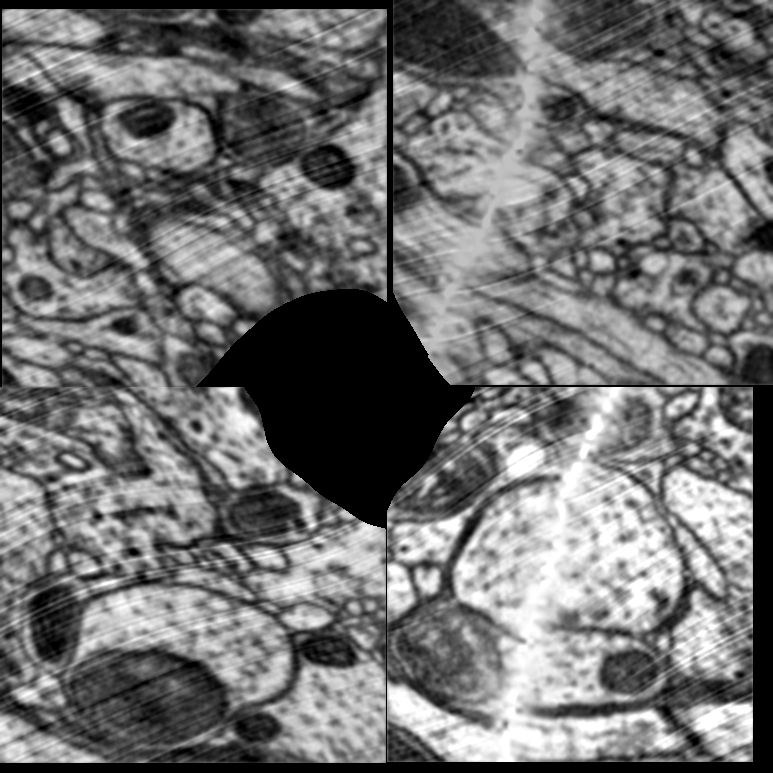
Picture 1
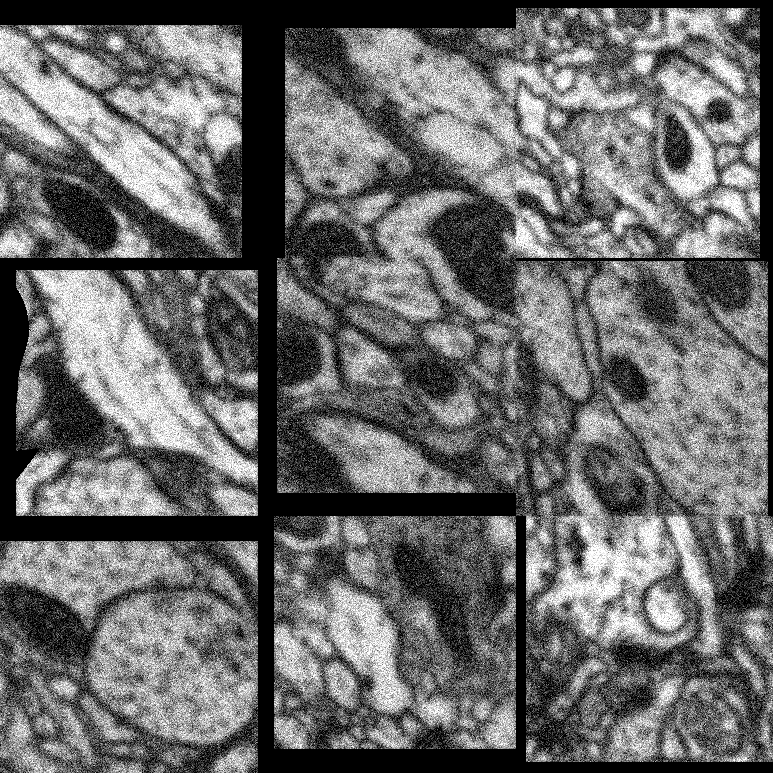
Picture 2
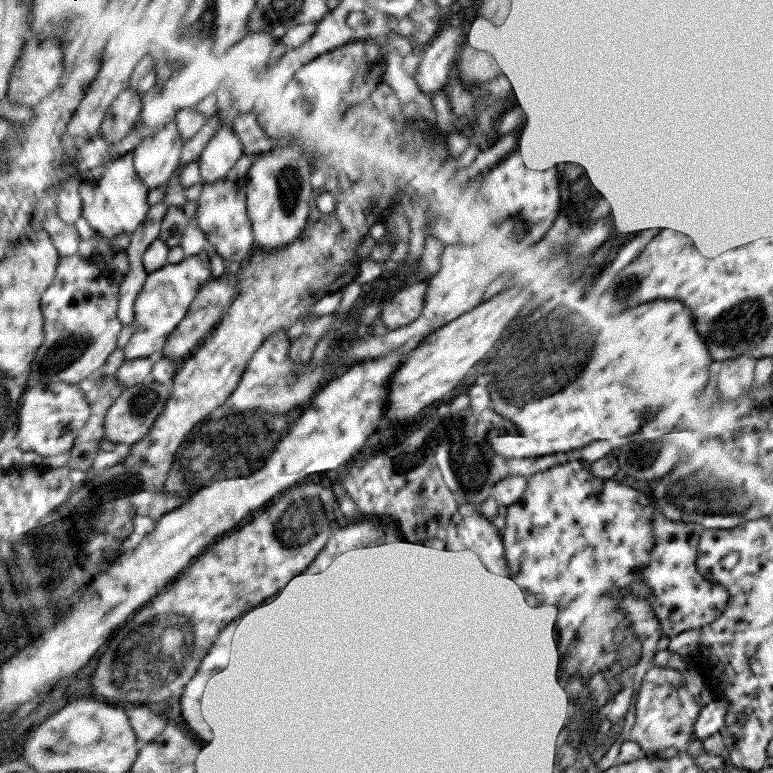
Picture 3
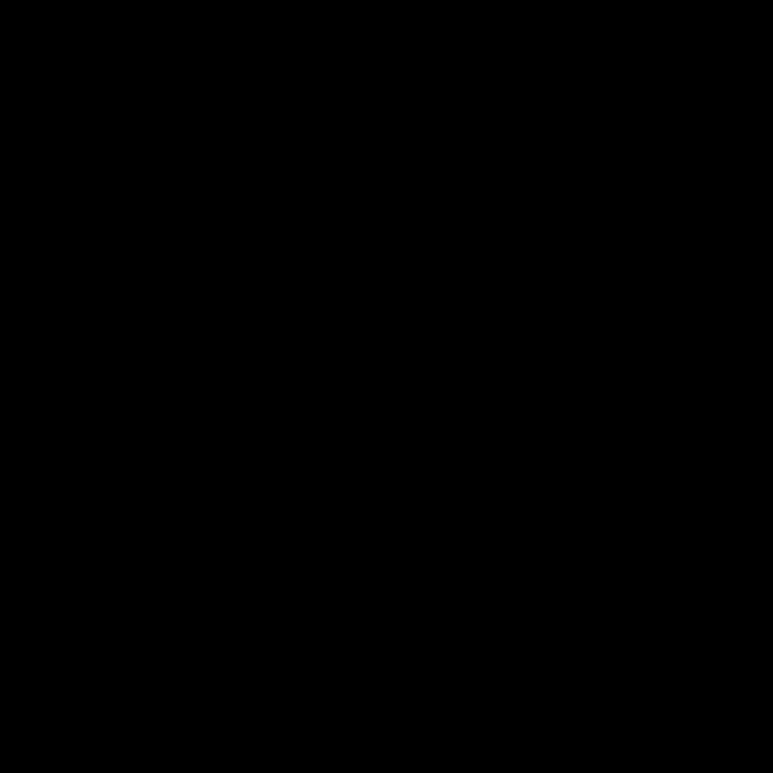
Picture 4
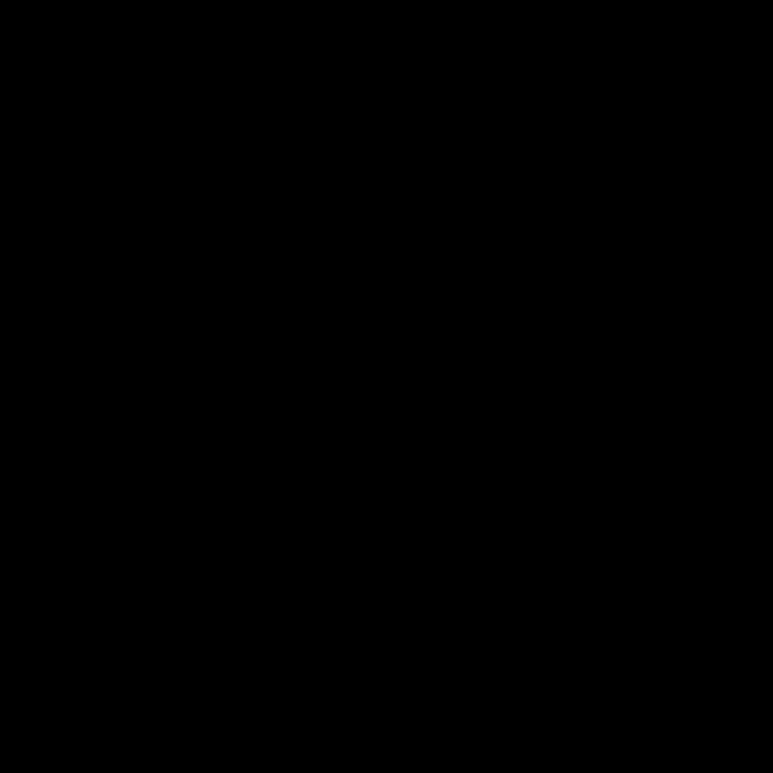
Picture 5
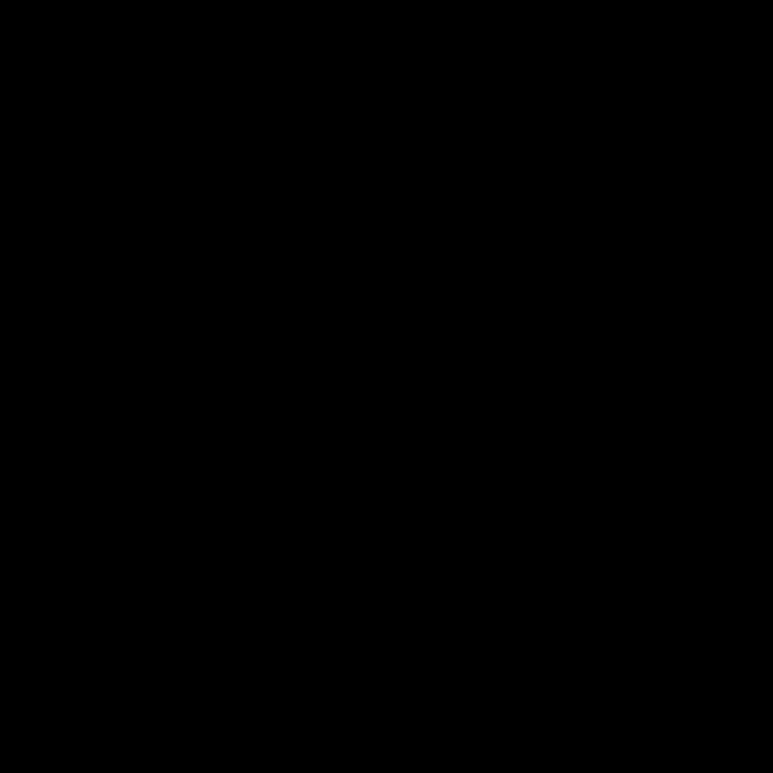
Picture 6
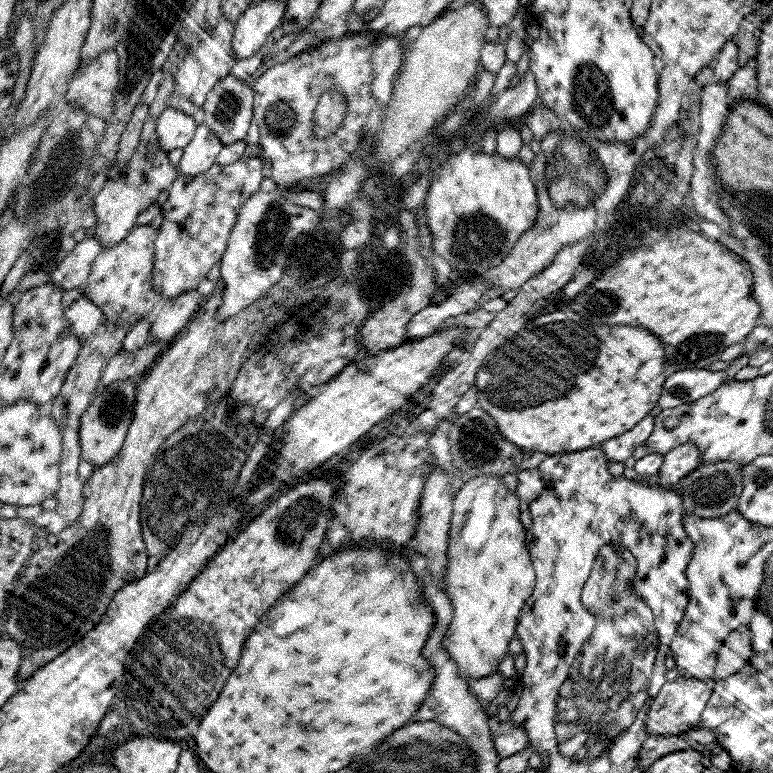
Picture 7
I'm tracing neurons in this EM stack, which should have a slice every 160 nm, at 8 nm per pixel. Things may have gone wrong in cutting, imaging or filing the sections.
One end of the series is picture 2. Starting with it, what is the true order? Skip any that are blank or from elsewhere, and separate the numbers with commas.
2, 3, 1, 7

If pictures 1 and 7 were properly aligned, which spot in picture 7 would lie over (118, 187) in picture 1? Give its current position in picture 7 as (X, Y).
(423, 163)

